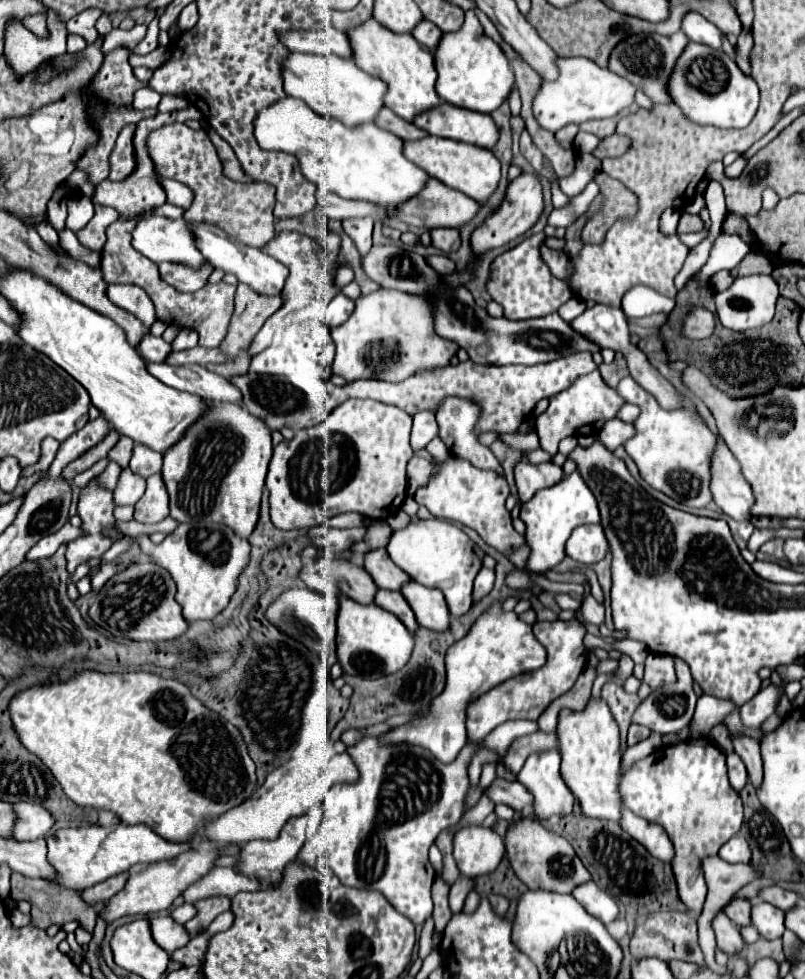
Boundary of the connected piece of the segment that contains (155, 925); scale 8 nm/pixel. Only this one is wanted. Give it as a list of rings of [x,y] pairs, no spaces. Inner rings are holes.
[[[171,917],[151,919],[151,933],[153,933],[153,939],[157,941],[157,945],[161,945],[167,953],[173,953],[175,949],[187,945],[191,939],[189,931],[181,923],[173,921]]]

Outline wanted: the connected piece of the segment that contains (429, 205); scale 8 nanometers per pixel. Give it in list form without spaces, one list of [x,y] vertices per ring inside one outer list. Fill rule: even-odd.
[[[429,179],[425,193],[419,193],[401,209],[399,221],[407,225],[435,229],[453,227],[459,229],[467,225],[479,213],[479,203],[461,191],[443,185],[437,179]]]

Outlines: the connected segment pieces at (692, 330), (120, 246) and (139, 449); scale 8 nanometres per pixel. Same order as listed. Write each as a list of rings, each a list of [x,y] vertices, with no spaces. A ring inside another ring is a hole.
[[[693,307],[685,319],[683,335],[689,339],[707,339],[713,335],[713,329],[715,329],[713,313],[703,307]]]
[[[115,221],[107,227],[107,243],[101,253],[101,271],[105,273],[105,281],[109,283],[131,283],[139,285],[149,299],[155,305],[155,315],[159,321],[171,321],[177,323],[179,327],[189,327],[197,329],[201,339],[199,345],[213,349],[219,347],[227,333],[229,317],[233,313],[233,295],[235,295],[235,285],[227,283],[215,283],[215,285],[205,285],[195,293],[179,293],[173,289],[169,283],[165,283],[159,277],[159,269],[153,261],[149,261],[145,255],[137,253],[131,245],[131,231],[135,229],[137,221]]]
[[[135,445],[133,449],[133,457],[129,461],[129,467],[143,475],[143,477],[149,477],[153,473],[159,473],[161,471],[161,463],[163,463],[163,455],[145,447],[145,445]]]

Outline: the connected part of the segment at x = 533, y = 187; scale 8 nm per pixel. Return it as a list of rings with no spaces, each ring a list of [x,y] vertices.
[[[521,173],[517,179],[513,179],[509,183],[507,197],[501,203],[501,207],[491,217],[487,217],[487,221],[479,229],[473,231],[473,235],[471,235],[473,251],[479,255],[479,253],[485,253],[485,251],[489,251],[493,247],[501,247],[501,245],[513,241],[515,237],[519,237],[525,231],[529,231],[537,223],[541,213],[543,213],[543,187],[541,187],[541,179],[535,173]]]

